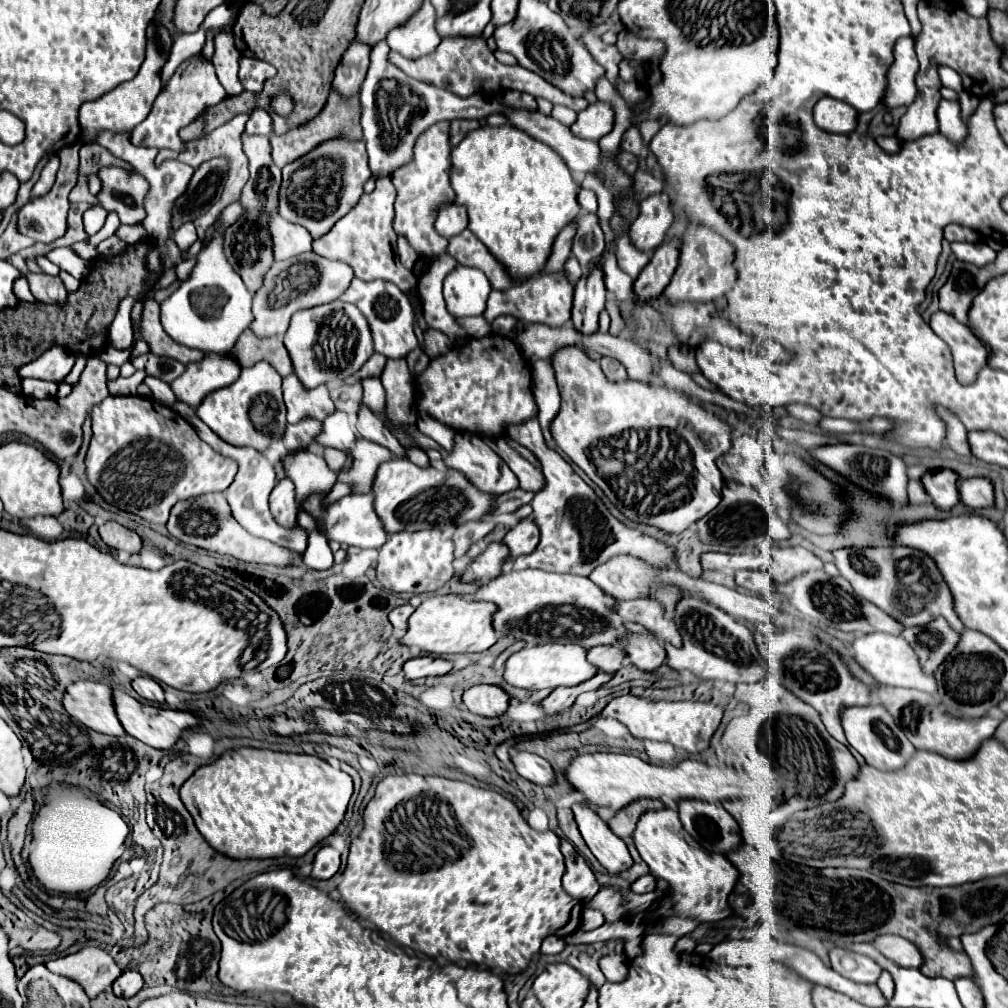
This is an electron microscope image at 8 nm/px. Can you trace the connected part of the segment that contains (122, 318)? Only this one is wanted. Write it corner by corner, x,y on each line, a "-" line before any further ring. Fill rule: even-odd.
152,286
148,287
143,295
137,297
126,297
122,303
120,303
120,309
110,325
110,343
116,347
116,349
128,349
132,345
132,323
130,323
130,313
132,313
132,307
141,300
145,294
152,289

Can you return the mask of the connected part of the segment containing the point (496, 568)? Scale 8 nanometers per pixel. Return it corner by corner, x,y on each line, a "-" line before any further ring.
490,543
476,559
472,559
466,565
466,569
458,575
458,579
464,583
492,579
502,573
508,559
510,559
510,551
504,543

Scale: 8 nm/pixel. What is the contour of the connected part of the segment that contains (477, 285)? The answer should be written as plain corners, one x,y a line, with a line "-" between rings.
458,265
444,279
446,307
454,317
478,317
484,313
492,287
480,269

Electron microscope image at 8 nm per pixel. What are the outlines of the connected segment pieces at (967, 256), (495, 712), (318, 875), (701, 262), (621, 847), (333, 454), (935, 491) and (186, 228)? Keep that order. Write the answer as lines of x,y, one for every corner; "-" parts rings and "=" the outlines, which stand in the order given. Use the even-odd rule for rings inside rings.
984,241
978,243
952,243
952,253
956,259
972,263
972,265
988,265
996,259
996,251
988,247
=
476,685
464,691
462,703
476,715
500,717
508,709
508,695
496,685
=
326,845
322,847
318,853
316,853
316,859
314,859
314,869
312,869
312,877
314,879
330,879
338,873
340,869
340,851
336,851
334,847
=
688,221
688,227
682,235
680,247
680,263
672,275
670,285
664,289
664,297
670,303
676,301
714,301
722,299
736,283
736,267
734,267
734,247
722,235
704,227
700,223
=
574,805
572,811
588,849
602,867
606,867
610,873
622,873
632,867
634,861
626,843
610,831
608,823
592,807
=
326,447
324,459
326,459
326,463
328,463
328,467
332,471
340,471
344,467
344,463
346,463
346,453
338,451
338,449
332,449
332,447
=
934,469
928,471
922,477
922,483
928,491
928,495
934,499
936,507
950,511
958,501
960,501
960,493
958,493
958,473
952,469
=
184,223
176,233
174,233
174,243
178,245
180,253
186,253
188,247
198,239
196,235
196,229
194,229
194,223

